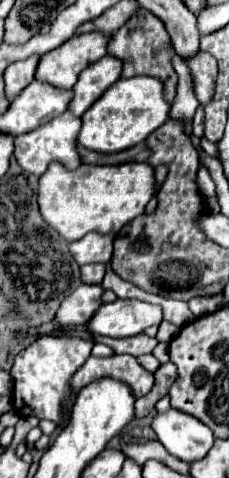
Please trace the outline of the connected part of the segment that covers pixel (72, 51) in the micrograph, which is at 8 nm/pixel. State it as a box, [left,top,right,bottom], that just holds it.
[36,32,110,90]

